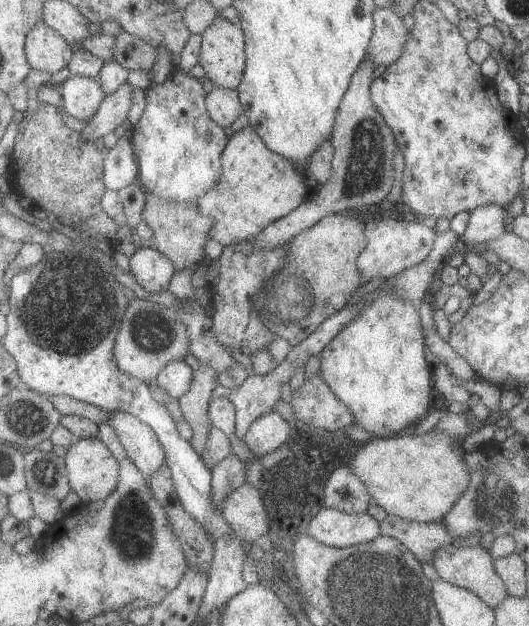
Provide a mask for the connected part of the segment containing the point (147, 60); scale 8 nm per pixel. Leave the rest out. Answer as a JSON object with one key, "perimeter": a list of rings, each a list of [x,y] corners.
{"perimeter":[[[121,30],[115,59],[129,70],[150,73],[158,61],[157,47],[136,34]]]}

